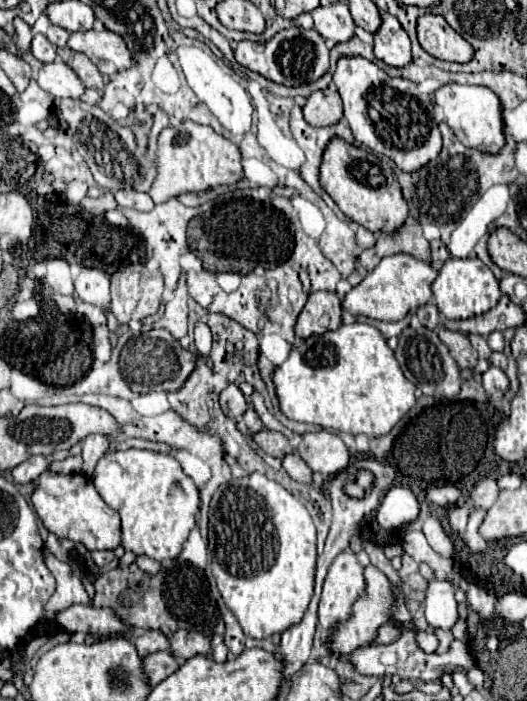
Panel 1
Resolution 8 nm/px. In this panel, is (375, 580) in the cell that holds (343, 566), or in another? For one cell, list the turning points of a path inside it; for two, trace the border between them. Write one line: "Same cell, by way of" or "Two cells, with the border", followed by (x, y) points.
Two cells, with the border (330, 634), (335, 632), (338, 624), (350, 618), (356, 600), (366, 593), (365, 568)

